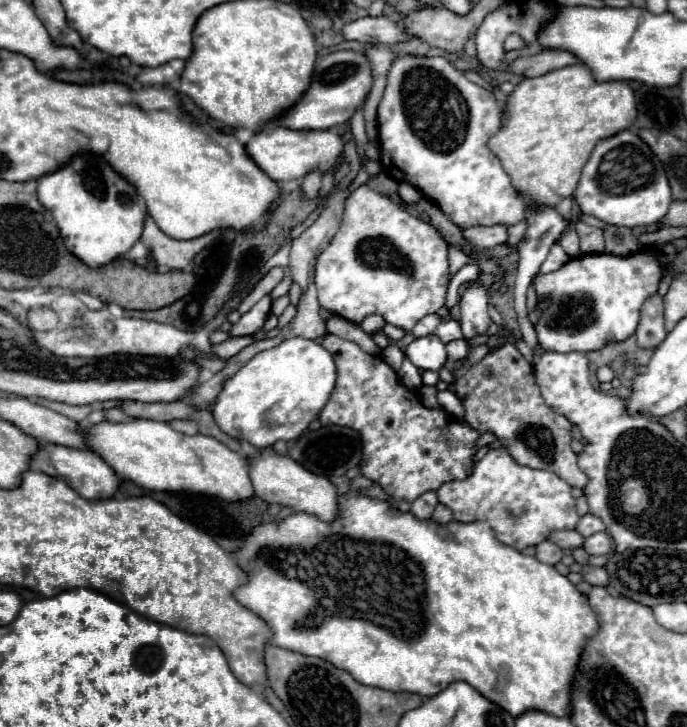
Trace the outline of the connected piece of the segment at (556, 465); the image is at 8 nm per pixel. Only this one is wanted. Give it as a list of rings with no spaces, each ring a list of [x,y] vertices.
[[[506,342],[496,352],[472,364],[468,372],[456,380],[454,392],[464,404],[464,420],[468,426],[478,434],[492,432],[518,464],[550,470],[576,488],[586,486],[588,478],[584,478],[576,466],[576,454],[570,448],[572,424],[544,404],[530,362],[512,342]]]

